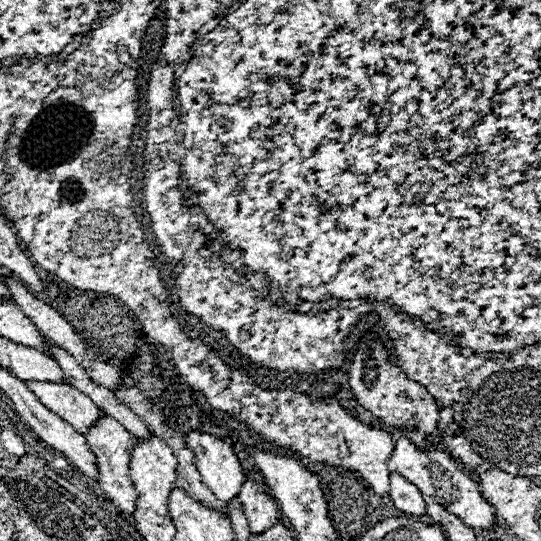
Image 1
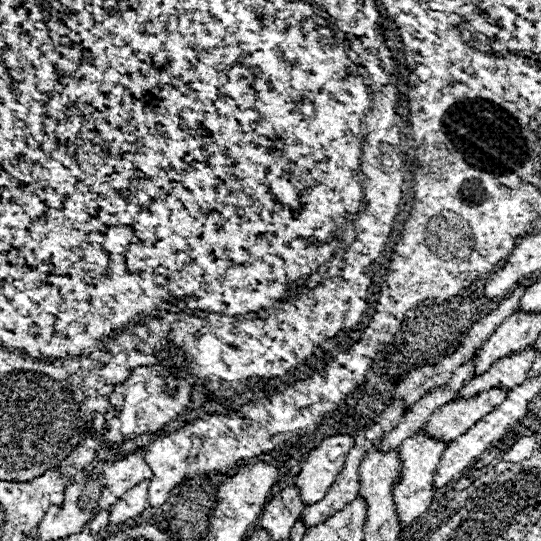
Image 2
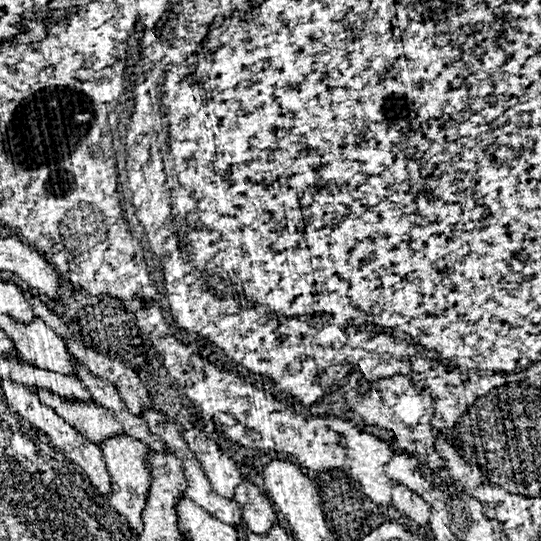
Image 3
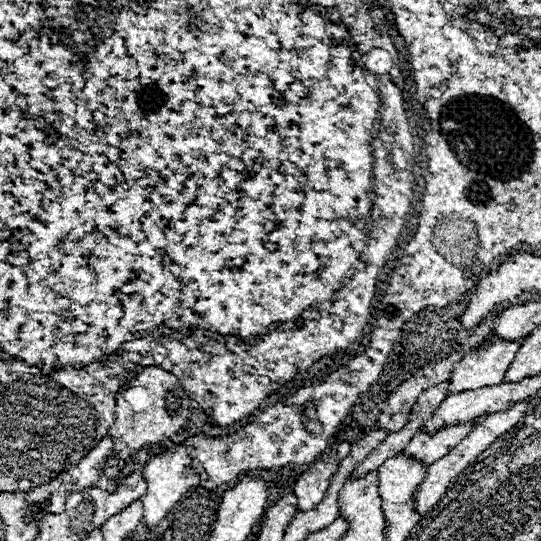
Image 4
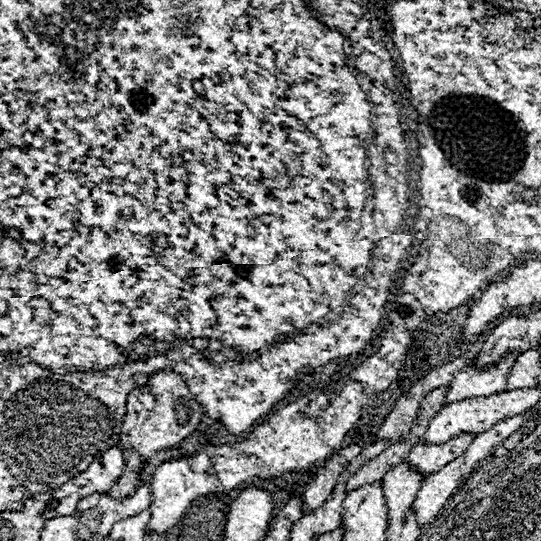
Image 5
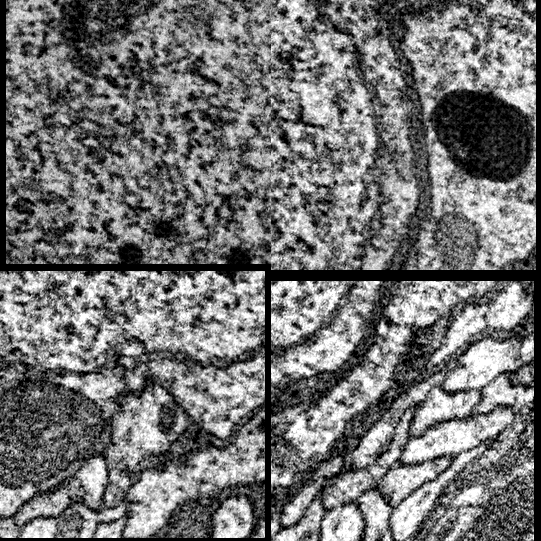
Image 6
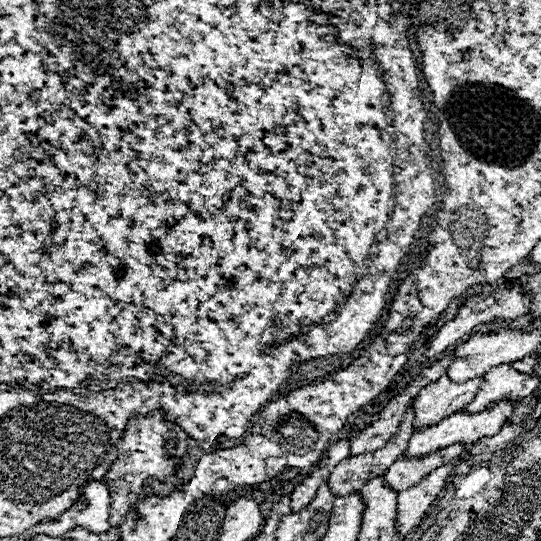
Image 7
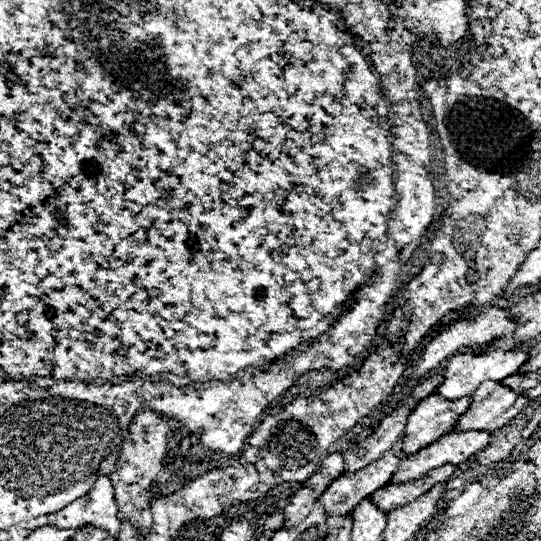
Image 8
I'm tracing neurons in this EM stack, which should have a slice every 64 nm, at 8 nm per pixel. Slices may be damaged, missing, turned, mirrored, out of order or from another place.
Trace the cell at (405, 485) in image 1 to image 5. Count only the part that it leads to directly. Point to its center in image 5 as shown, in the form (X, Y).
(128, 537)

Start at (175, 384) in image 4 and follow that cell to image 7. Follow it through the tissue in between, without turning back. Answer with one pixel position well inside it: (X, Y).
(151, 447)

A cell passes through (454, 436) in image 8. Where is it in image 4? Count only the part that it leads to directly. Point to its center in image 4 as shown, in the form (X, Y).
(462, 407)

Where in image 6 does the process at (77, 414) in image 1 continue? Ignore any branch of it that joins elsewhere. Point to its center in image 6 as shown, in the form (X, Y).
(402, 481)

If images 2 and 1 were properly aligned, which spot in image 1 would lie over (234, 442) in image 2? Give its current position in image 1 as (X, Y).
(306, 442)

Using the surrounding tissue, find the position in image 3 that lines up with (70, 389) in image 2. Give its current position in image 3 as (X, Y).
(475, 399)

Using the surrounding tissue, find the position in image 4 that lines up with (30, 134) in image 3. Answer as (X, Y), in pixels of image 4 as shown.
(505, 144)

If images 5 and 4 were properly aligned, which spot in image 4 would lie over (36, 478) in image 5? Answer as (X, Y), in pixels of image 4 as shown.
(26, 479)

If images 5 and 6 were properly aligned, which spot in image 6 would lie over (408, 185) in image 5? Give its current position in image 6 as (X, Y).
(412, 183)

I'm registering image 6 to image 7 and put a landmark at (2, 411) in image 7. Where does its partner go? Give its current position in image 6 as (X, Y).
(0, 397)

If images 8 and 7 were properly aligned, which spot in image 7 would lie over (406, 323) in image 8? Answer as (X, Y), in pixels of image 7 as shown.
(410, 312)

